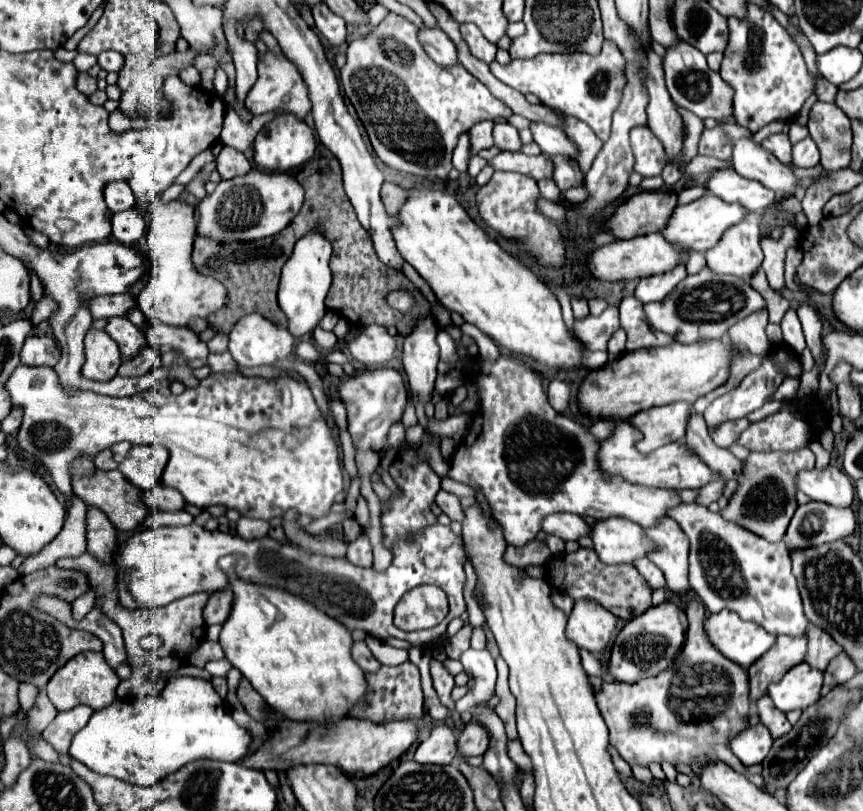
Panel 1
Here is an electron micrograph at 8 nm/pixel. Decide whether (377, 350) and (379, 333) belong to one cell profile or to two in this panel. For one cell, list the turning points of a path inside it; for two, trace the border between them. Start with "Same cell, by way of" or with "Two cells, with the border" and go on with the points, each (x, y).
Same cell, by way of (378, 342)

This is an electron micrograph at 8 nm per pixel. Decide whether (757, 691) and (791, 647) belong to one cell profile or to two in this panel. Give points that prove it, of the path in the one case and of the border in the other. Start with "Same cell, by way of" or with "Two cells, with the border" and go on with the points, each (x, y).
Same cell, by way of (762, 688)

